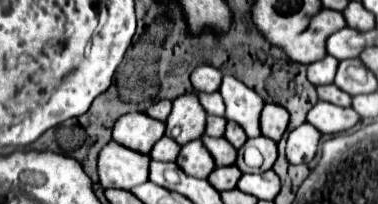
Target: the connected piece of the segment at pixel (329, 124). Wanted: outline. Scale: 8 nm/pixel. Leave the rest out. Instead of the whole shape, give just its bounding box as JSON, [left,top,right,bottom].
[307,102,359,134]

